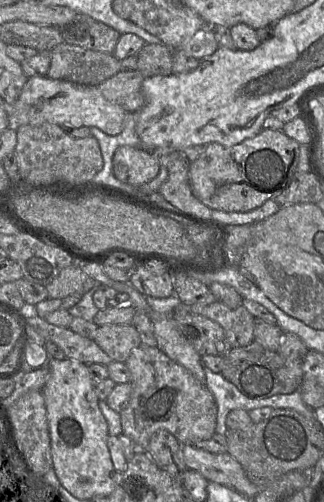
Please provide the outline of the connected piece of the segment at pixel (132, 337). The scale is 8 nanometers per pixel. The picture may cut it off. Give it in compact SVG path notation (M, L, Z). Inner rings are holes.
M133 324L99 326L94 341L112 360L124 363L131 351L142 344Z

